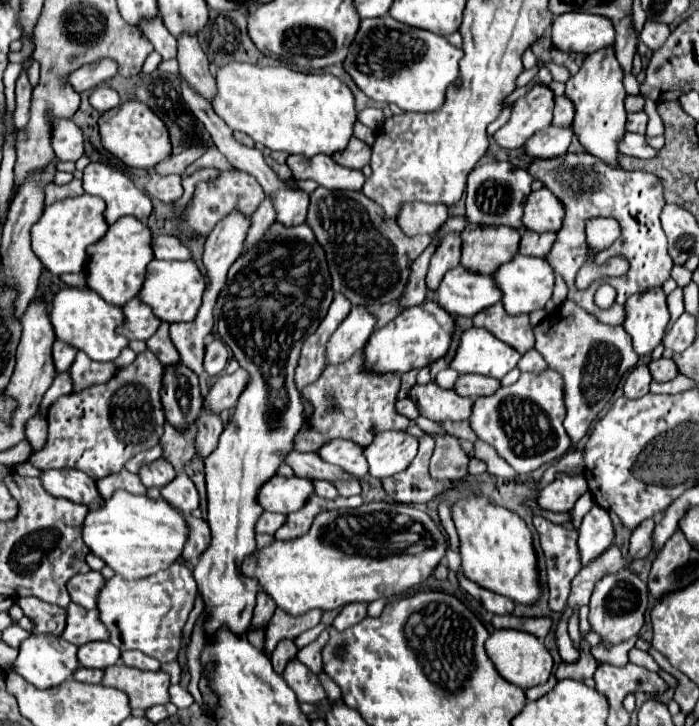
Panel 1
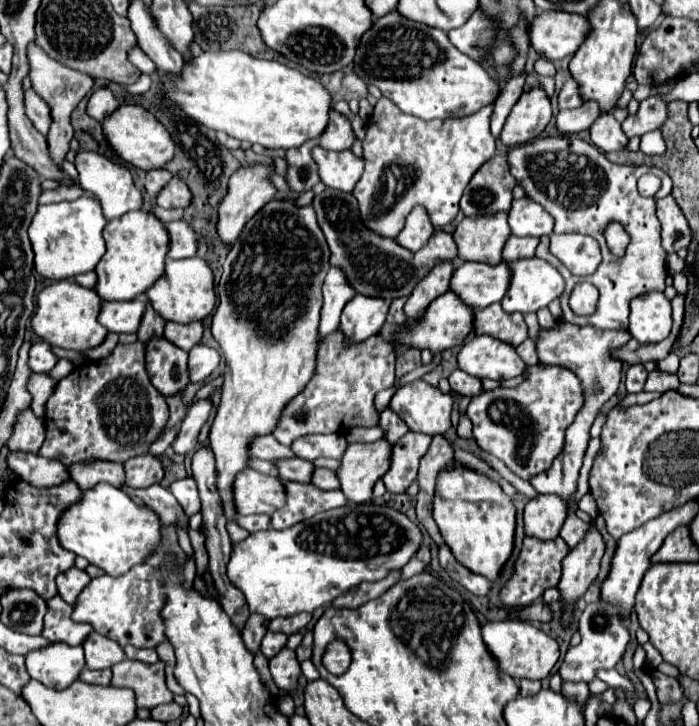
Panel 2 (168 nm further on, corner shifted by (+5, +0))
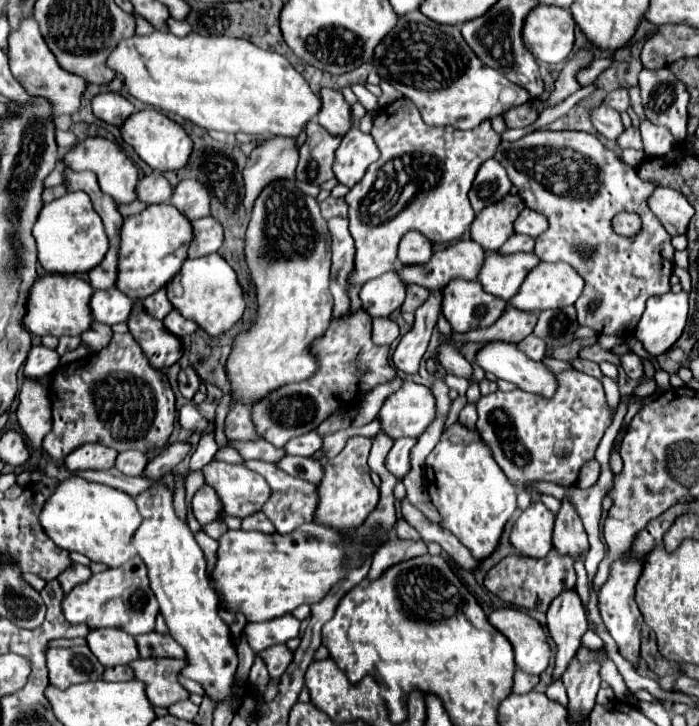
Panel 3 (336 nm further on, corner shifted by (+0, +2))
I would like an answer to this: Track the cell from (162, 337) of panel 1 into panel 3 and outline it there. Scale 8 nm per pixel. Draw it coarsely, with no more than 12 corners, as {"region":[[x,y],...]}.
{"region":[[160,289],[142,307],[160,321],[172,311],[164,289]]}

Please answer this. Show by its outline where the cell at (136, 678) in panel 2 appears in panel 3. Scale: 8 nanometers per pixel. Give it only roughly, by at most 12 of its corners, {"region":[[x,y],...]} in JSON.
{"region":[[134,659],[134,679],[146,683],[152,705],[188,699],[178,683],[184,659]]}

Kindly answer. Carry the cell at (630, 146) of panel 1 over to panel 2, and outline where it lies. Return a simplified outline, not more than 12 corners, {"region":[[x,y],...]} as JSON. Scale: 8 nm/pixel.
{"region":[[607,113],[591,125],[591,143],[621,151],[627,137]]}

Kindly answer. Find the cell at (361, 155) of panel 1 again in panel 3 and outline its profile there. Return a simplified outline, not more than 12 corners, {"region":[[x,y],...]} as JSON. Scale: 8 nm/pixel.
{"region":[[334,89],[320,91],[318,123],[336,137],[352,127],[350,105]]}

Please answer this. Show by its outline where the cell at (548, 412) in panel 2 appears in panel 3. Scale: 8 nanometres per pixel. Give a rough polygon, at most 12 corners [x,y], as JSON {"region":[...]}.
{"region":[[602,383],[496,391],[476,429],[512,485],[574,485],[610,425]]}

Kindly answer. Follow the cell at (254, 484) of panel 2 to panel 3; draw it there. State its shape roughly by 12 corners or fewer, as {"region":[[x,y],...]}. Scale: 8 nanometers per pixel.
{"region":[[210,461],[206,483],[224,513],[248,517],[262,511],[268,483],[246,465]]}

